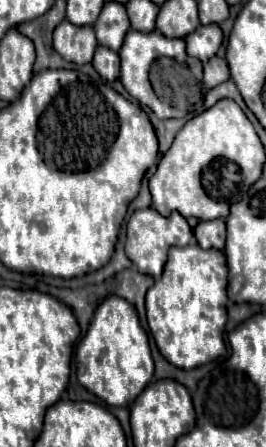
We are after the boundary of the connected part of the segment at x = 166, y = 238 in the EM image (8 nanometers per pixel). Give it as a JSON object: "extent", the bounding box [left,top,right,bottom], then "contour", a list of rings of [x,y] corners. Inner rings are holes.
{"extent":[126,207,192,279],"contour":[[[148,207],[148,209],[134,211],[134,215],[128,221],[128,227],[126,227],[126,255],[138,267],[140,273],[146,273],[146,275],[152,275],[154,279],[158,279],[162,275],[168,249],[172,245],[188,245],[190,239],[192,239],[192,229],[180,213],[174,211],[170,217],[162,217],[158,211]]]}

